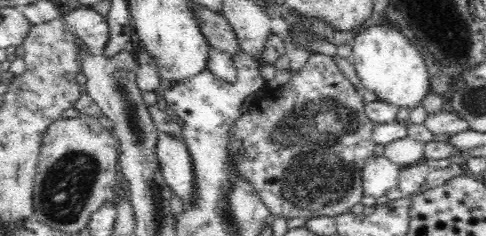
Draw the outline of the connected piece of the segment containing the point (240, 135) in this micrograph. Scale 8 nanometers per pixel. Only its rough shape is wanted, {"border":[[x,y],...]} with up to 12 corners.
{"border":[[332,57],[234,122],[231,165],[276,217],[363,194],[376,123]]}

